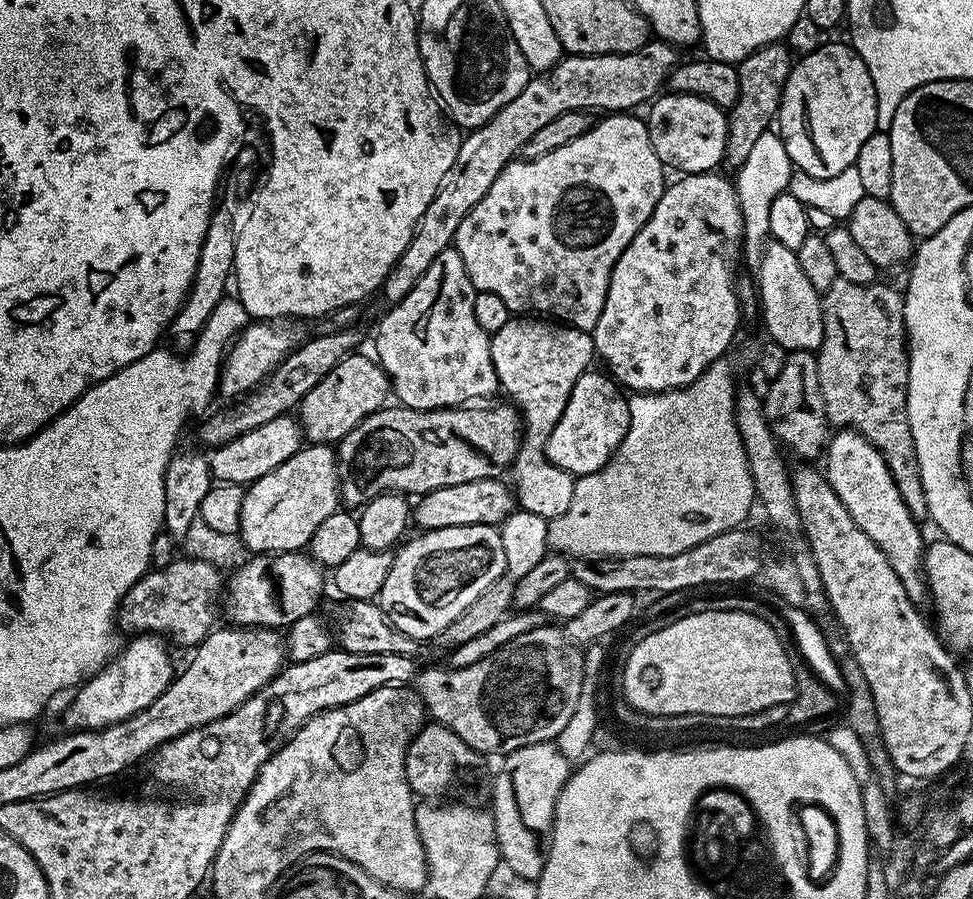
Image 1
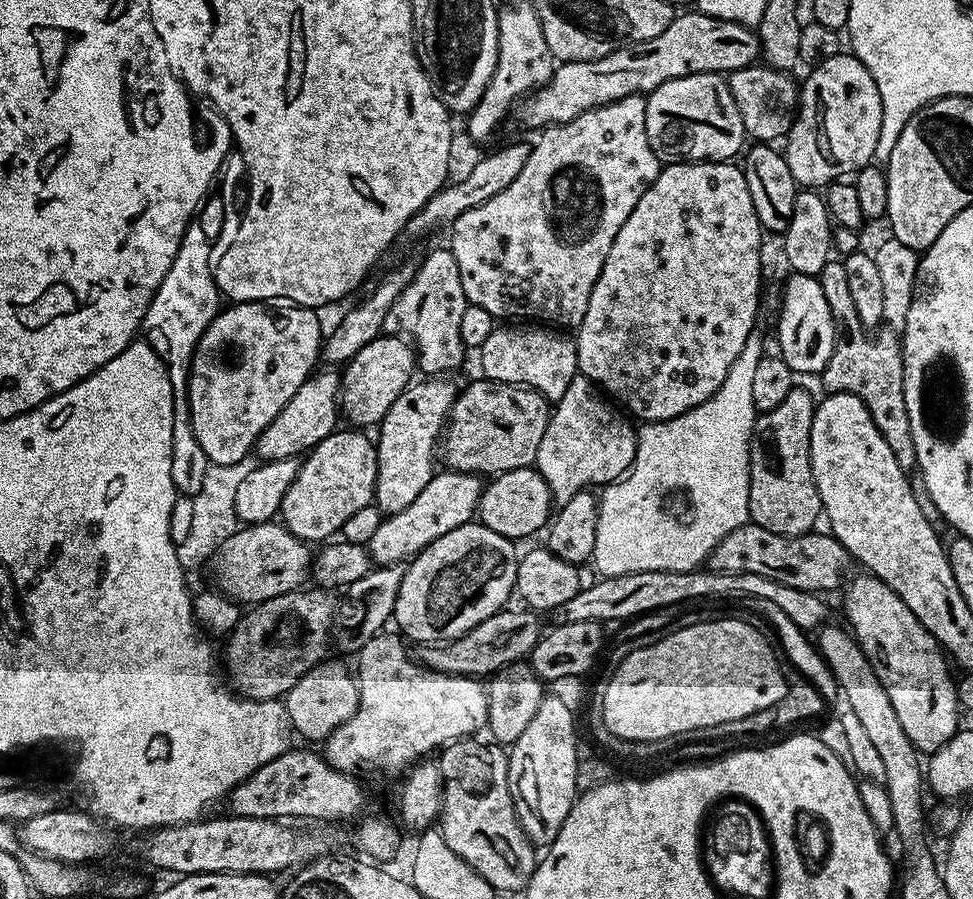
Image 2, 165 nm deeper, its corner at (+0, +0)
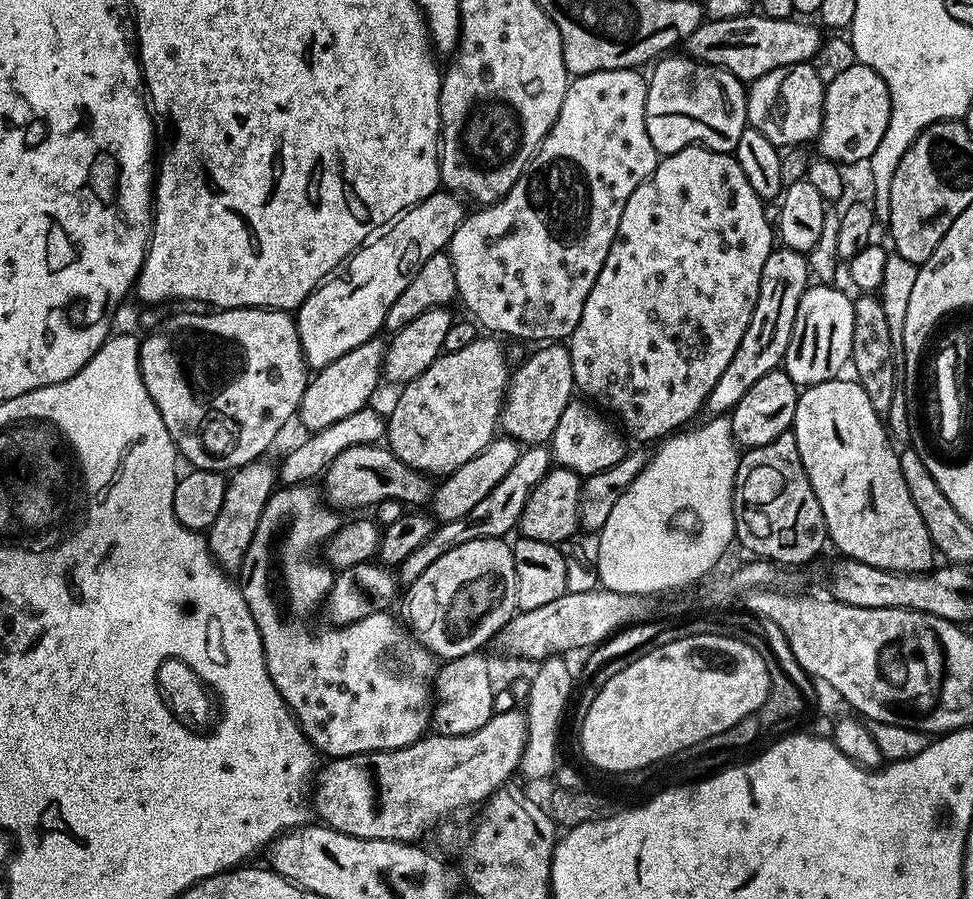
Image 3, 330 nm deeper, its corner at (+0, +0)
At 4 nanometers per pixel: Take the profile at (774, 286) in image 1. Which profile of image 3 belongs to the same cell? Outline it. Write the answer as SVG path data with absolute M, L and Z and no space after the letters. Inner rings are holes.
M813 283L798 302L790 346L786 346L782 365L782 371L797 386L837 379L843 373L840 371L849 367L854 342L853 297L836 287L832 284Z

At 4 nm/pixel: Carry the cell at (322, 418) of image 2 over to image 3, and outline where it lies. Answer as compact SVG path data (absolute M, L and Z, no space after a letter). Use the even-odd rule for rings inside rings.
M373 338L362 342L362 346L342 354L342 358L334 358L334 362L319 369L309 379L306 390L302 394L298 413L300 425L308 429L309 433L314 433L346 418L346 414L354 414L358 410L369 407L371 400L368 399L371 398L376 383L381 383L382 380L385 347L383 339L380 341L380 338Z

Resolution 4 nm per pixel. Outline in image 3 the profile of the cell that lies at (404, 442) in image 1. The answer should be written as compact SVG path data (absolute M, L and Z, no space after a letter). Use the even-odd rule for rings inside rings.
M548 342L537 348L540 349L533 356L528 356L521 362L517 372L515 369L511 373L508 391L504 393L504 407L500 410L499 427L503 435L512 437L521 446L544 446L551 441L563 410L574 400L572 392L576 388L567 347L560 342Z

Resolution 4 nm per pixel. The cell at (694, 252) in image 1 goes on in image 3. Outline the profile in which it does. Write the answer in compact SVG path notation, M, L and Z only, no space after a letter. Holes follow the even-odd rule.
M699 146L683 148L665 155L657 163L649 180L642 182L642 186L638 186L638 190L630 194L630 202L626 202L626 210L622 210L610 254L606 254L606 262L602 262L602 270L598 270L598 278L586 298L586 306L582 306L582 318L578 318L578 326L573 330L566 347L570 354L576 388L584 391L584 396L605 413L613 412L624 423L623 431L628 431L634 439L660 442L683 429L689 423L687 420L699 408L703 409L707 405L708 396L714 390L714 382L718 382L718 378L722 378L722 370L730 366L734 350L738 350L742 334L746 334L746 326L750 326L750 318L758 302L762 266L766 266L766 258L774 247L774 228L770 223L770 216L764 213L764 208L765 201L754 194L754 186L750 186L746 174L742 174L742 166L735 155L712 152Z

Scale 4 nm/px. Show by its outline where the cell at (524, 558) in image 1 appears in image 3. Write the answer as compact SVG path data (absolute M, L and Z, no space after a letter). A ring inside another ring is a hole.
M573 400L563 410L550 441L550 451L553 461L559 467L570 469L585 477L620 462L628 451L628 446L620 438L621 433L614 430L601 411L587 401L581 401Z

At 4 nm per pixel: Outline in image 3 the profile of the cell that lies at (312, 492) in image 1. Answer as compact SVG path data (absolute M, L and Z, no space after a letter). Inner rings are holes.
M359 444L350 446L350 450L342 450L342 454L330 462L322 477L323 495L327 503L337 510L371 509L383 500L399 500L405 506L424 506L431 501L433 491L433 477L427 472L406 466L406 462L399 460L388 447L380 444Z

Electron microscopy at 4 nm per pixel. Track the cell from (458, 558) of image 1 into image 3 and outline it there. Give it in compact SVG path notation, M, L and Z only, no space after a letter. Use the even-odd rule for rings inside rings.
M478 538L474 542L462 542L462 546L454 546L454 550L446 550L446 554L442 554L442 558L438 558L438 562L434 562L428 567L427 570L422 570L422 574L417 578L413 584L407 585L406 591L408 591L408 624L407 627L410 629L412 627L412 632L416 637L414 637L415 643L421 644L423 648L428 649L429 652L432 653L433 656L437 658L443 658L445 661L457 660L458 658L462 658L463 656L471 656L473 654L479 653L481 651L480 648L484 643L495 641L496 636L507 626L507 624L512 621L513 616L516 615L518 609L516 606L516 575L514 574L514 554L512 553L511 543L507 539L504 538Z

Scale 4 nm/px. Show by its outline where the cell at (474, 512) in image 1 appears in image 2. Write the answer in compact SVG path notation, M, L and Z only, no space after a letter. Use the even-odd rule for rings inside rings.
M535 467L502 472L489 480L492 481L483 485L480 494L478 520L494 530L494 534L502 534L513 542L521 542L549 523L554 512L552 496L542 474Z

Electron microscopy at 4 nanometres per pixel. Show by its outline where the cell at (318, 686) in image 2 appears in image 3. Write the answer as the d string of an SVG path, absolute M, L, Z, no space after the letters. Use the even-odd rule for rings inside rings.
M311 483L306 484L290 484L287 486L277 487L276 491L273 492L272 497L266 502L266 510L262 510L262 518L258 518L258 530L254 530L254 538L250 542L250 550L246 554L246 558L244 559L244 567L242 569L242 577L244 576L244 580L242 579L242 583L240 584L240 592L246 598L246 606L250 606L250 614L254 614L254 622L258 626L258 634L262 638L262 646L264 647L264 657L266 658L266 670L270 674L270 678L274 682L274 686L278 690L278 694L282 694L282 698L286 702L286 706L288 707L289 712L292 713L293 716L296 717L297 722L300 724L300 728L306 734L306 738L310 741L312 745L317 750L317 753L323 754L325 752L325 757L335 758L338 756L357 756L358 754L362 754L363 752L385 752L386 750L394 750L395 748L405 748L406 746L410 746L415 740L421 739L429 731L430 721L432 719L432 709L434 707L434 681L436 678L436 673L438 671L438 660L437 657L433 656L428 649L423 648L421 644L413 643L411 645L412 649L409 650L408 653L405 654L404 657L400 657L400 647L404 644L404 632L405 629L402 627L400 629L400 624L398 621L392 617L393 613L391 611L387 612L379 612L378 614L370 614L366 618L362 618L358 622L354 622L353 624L341 624L339 626L323 626L324 628L315 628L312 625L312 619L315 618L316 612L321 611L322 605L327 597L328 591L332 589L332 582L334 579L333 569L329 568L327 563L321 562L320 564L316 561L316 547L319 546L320 540L322 542L327 542L331 540L332 535L334 535L337 530L340 529L340 525L342 523L341 513L337 511L337 509L333 508L331 504L327 503L325 497L322 495L321 489L319 487L313 486Z

